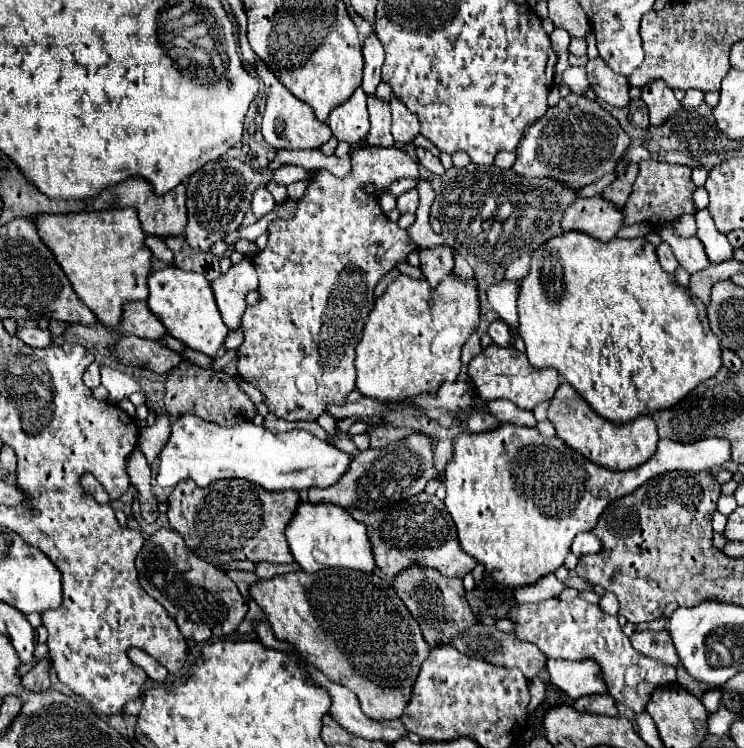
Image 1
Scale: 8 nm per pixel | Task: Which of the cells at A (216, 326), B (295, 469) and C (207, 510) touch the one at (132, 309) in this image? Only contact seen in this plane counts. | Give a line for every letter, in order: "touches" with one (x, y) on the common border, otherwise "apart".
A: touches (158, 318)
B: apart
C: apart

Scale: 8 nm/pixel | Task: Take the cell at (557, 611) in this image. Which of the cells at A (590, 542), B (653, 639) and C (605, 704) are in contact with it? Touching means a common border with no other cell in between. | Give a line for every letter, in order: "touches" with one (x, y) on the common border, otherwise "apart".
A: apart
B: touches (649, 656)
C: touches (613, 698)

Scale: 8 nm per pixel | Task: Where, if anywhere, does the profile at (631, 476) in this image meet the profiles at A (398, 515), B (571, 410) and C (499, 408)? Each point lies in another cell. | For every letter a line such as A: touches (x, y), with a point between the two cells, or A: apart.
A: touches (457, 534)
B: touches (600, 464)
C: touches (517, 424)

